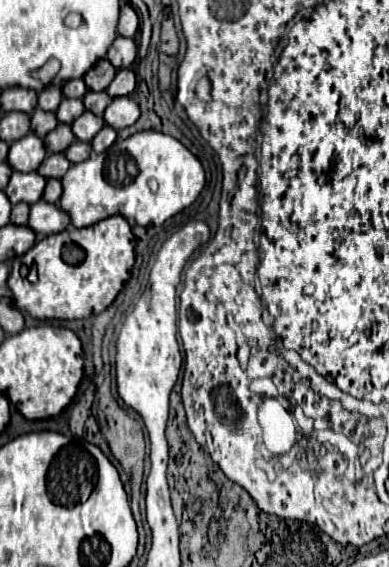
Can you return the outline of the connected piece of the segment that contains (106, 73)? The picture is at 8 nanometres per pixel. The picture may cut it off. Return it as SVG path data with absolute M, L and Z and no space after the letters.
M99 60L99 62L83 76L83 80L85 80L85 84L87 84L89 90L101 92L101 90L105 90L105 88L109 86L109 82L113 80L113 76L115 76L115 70L113 70L111 62L109 62L109 60Z

